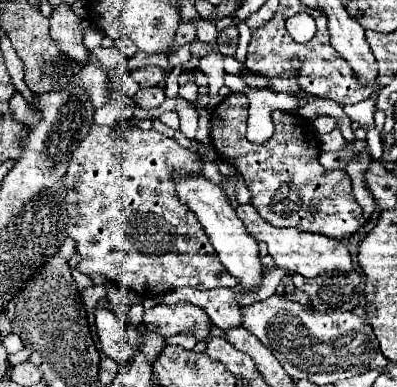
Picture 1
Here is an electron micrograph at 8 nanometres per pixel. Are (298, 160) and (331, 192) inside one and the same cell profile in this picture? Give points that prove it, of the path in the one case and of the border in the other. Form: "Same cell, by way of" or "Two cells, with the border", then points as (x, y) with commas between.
Same cell, by way of (329, 189)

